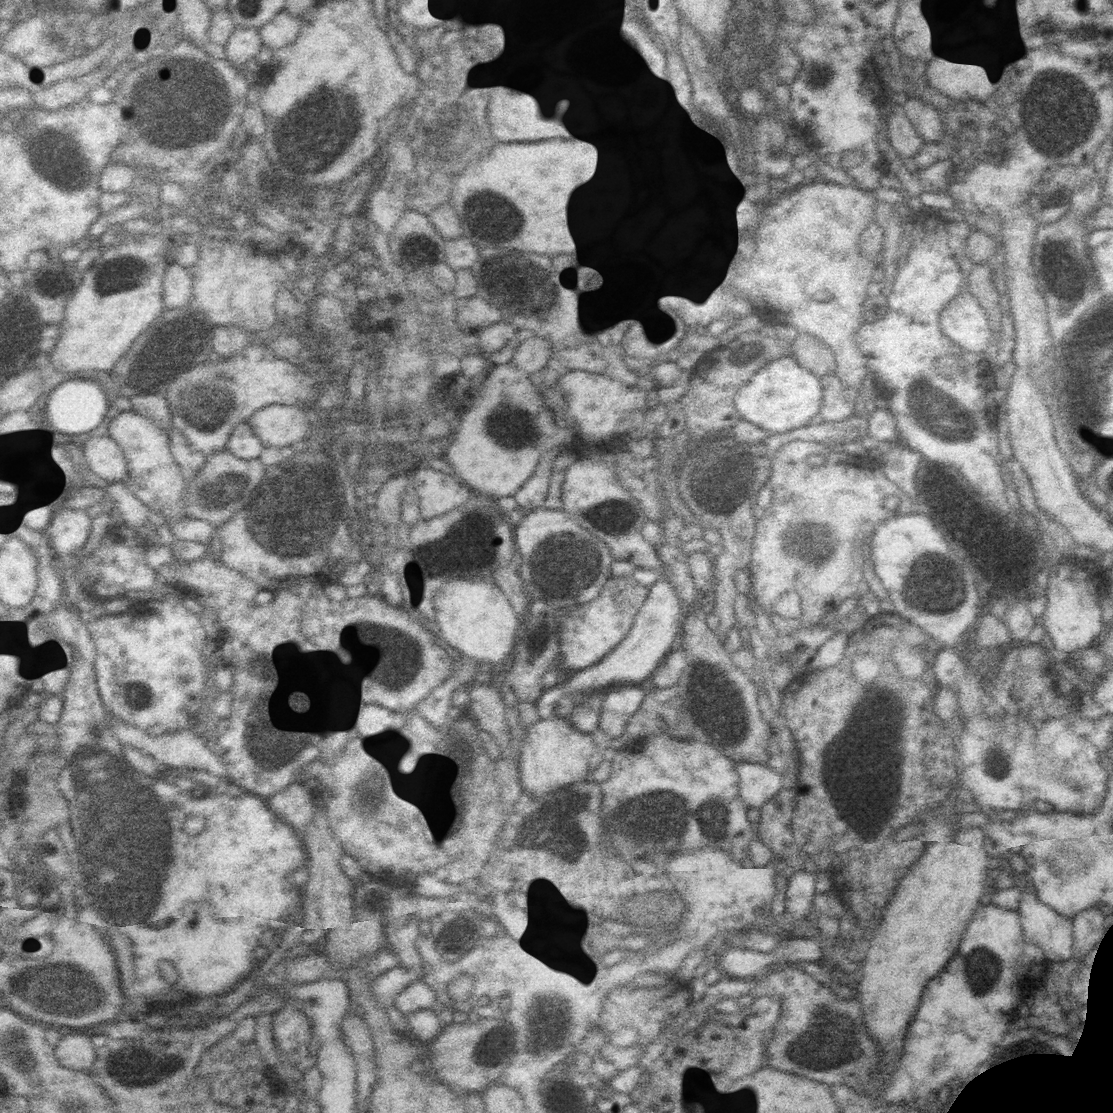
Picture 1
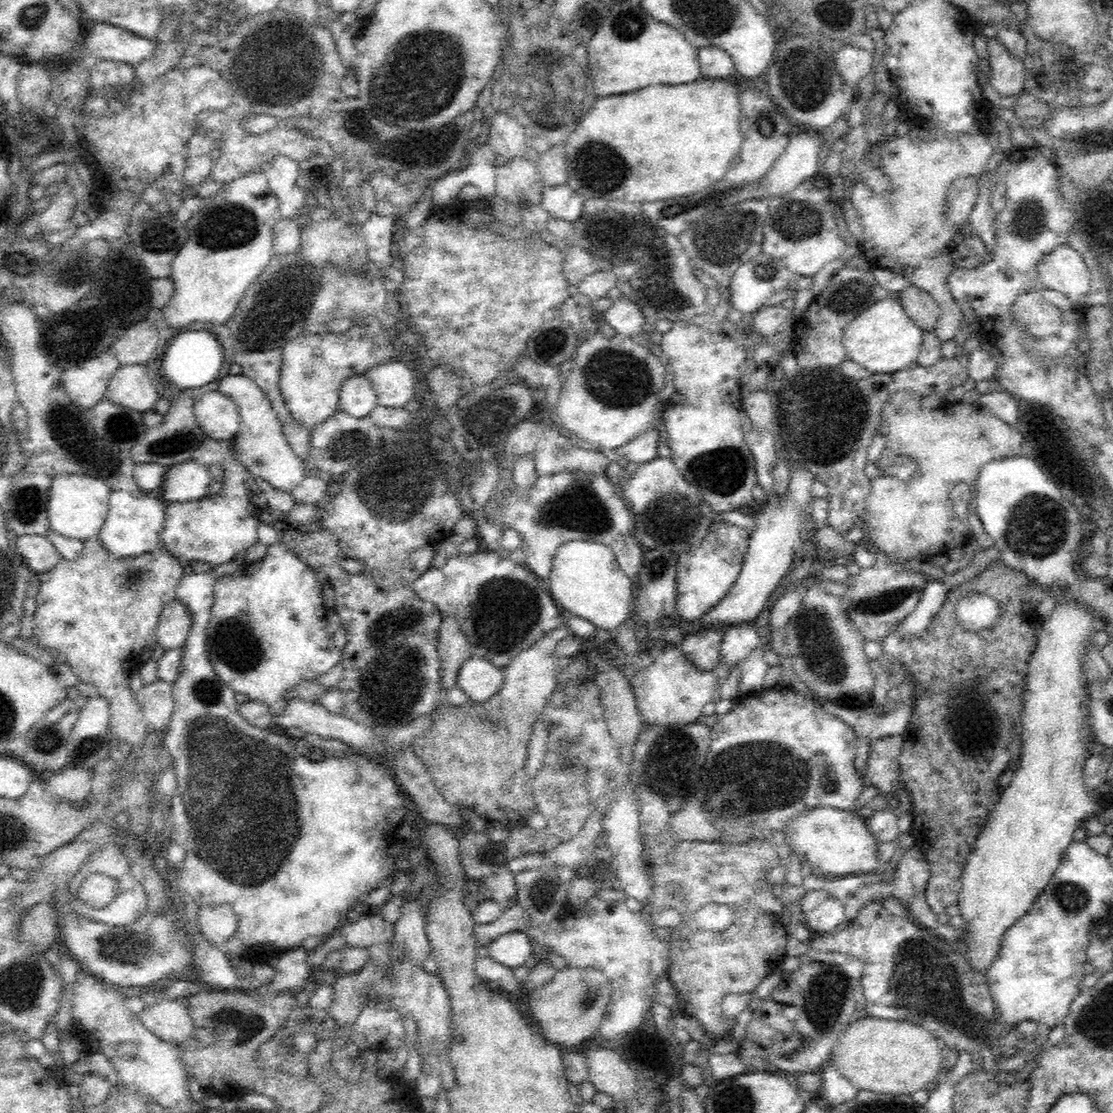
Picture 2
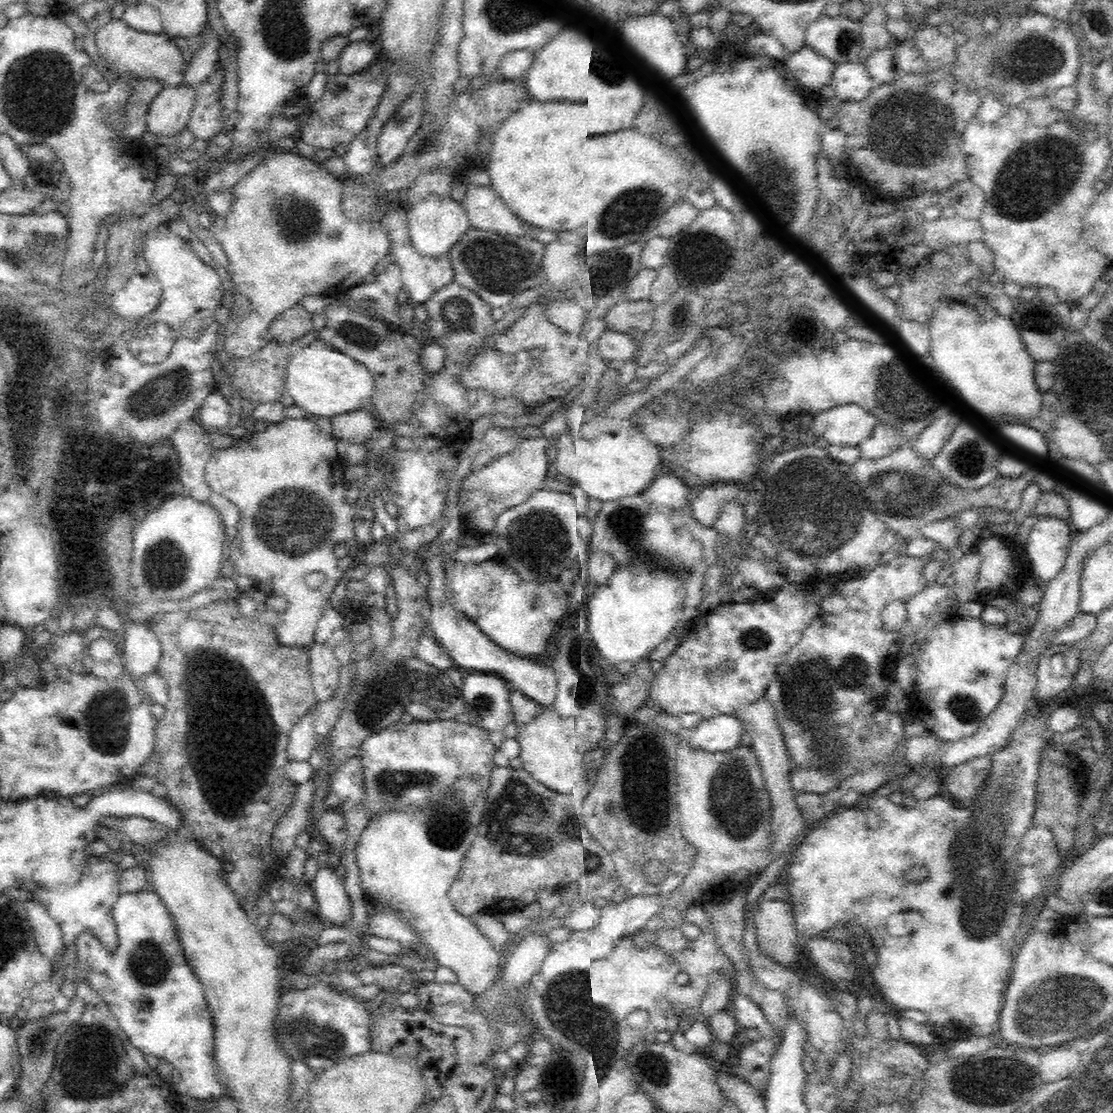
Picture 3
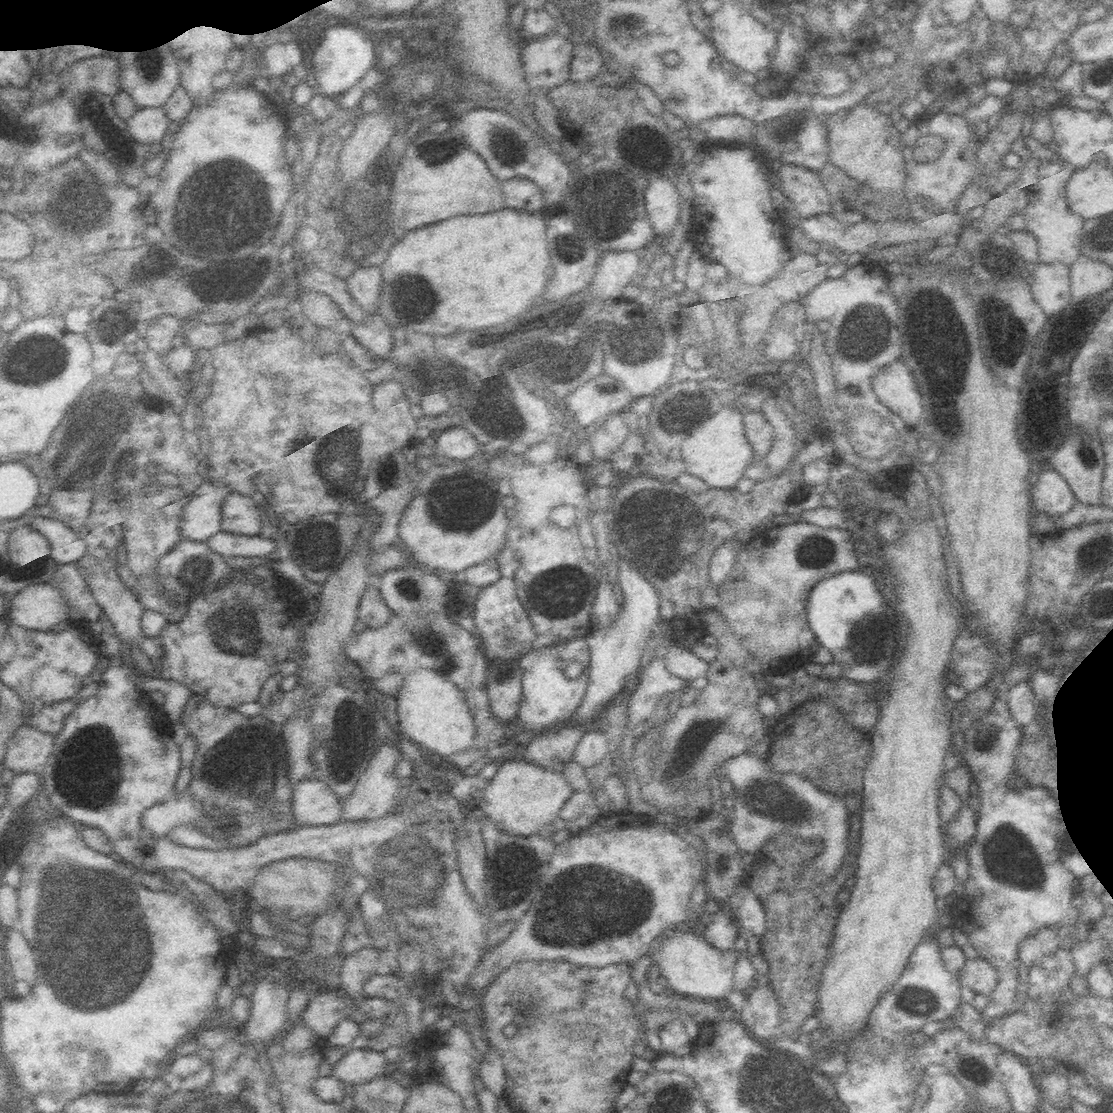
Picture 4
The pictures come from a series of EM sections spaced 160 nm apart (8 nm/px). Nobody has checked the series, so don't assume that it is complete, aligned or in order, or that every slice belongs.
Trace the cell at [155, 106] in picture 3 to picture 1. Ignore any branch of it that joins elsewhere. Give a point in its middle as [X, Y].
[927, 121]

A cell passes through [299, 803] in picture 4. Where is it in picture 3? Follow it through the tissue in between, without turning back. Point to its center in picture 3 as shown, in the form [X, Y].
[717, 734]

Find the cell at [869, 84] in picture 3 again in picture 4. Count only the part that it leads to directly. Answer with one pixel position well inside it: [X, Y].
[149, 126]

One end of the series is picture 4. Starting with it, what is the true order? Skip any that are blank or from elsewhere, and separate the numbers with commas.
4, 2, 1, 3

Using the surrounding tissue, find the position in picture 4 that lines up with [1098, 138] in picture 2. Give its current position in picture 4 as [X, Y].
[931, 252]

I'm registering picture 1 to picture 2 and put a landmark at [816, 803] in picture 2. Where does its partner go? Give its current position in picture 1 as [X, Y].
[703, 855]

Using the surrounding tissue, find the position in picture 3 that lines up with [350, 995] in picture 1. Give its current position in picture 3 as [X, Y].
[779, 1009]

